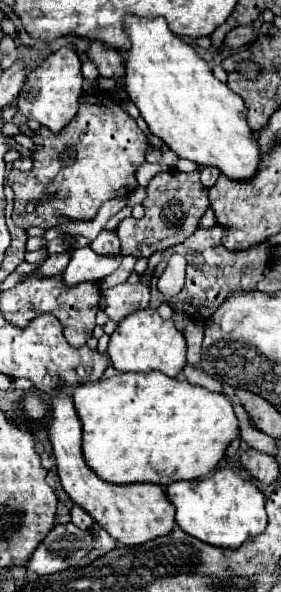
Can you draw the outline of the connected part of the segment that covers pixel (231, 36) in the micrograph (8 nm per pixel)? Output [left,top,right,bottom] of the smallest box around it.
[225,26,255,48]

